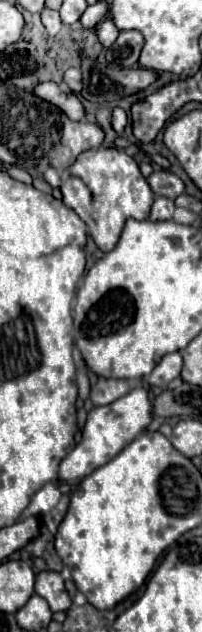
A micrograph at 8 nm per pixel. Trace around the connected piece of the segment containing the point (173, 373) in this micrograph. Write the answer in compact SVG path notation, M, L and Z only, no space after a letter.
M167 353L167 355L163 355L163 359L157 363L153 373L149 375L149 385L161 387L161 385L173 381L175 377L179 377L181 367L183 367L183 359L181 359L179 353Z

